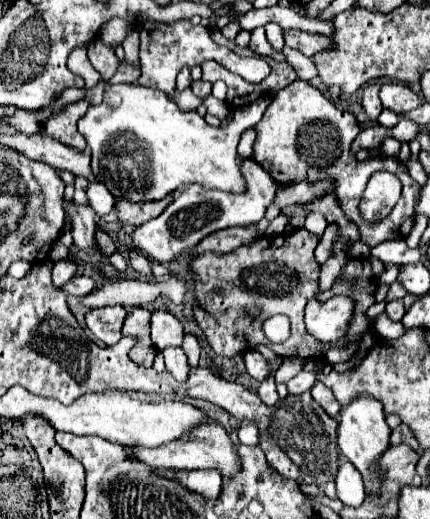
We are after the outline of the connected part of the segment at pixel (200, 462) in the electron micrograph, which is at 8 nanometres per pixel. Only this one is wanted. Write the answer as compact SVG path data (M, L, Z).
M218 424L218 426L202 426L196 428L190 436L182 436L166 446L158 448L136 448L138 460L148 466L160 466L160 468L198 468L198 470L220 470L224 478L234 478L242 470L242 458L238 454L238 446L232 444L230 434Z

